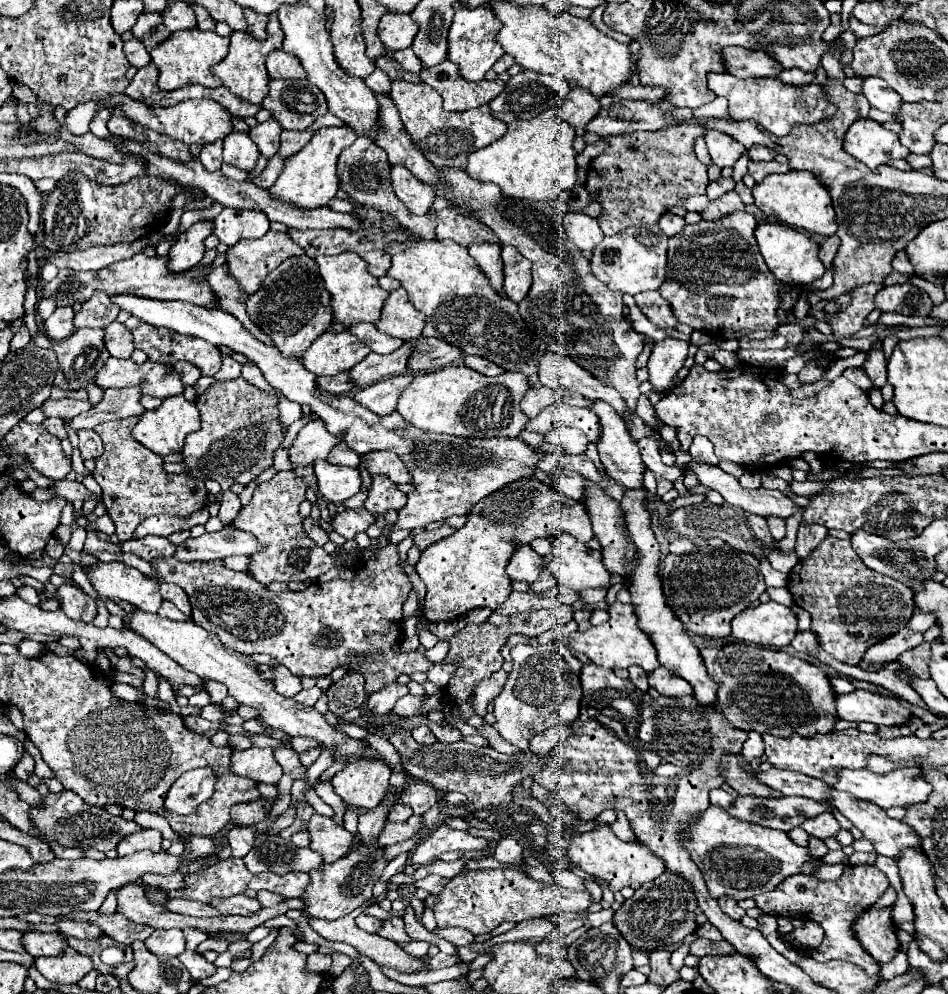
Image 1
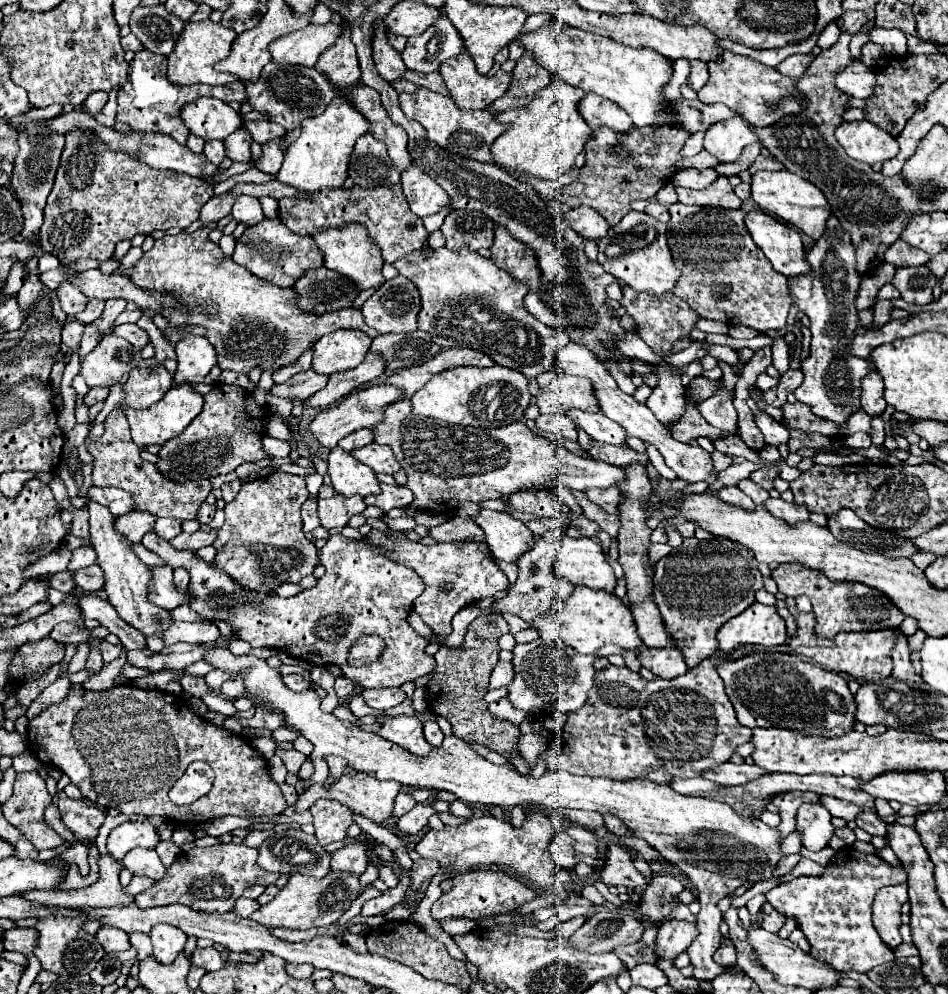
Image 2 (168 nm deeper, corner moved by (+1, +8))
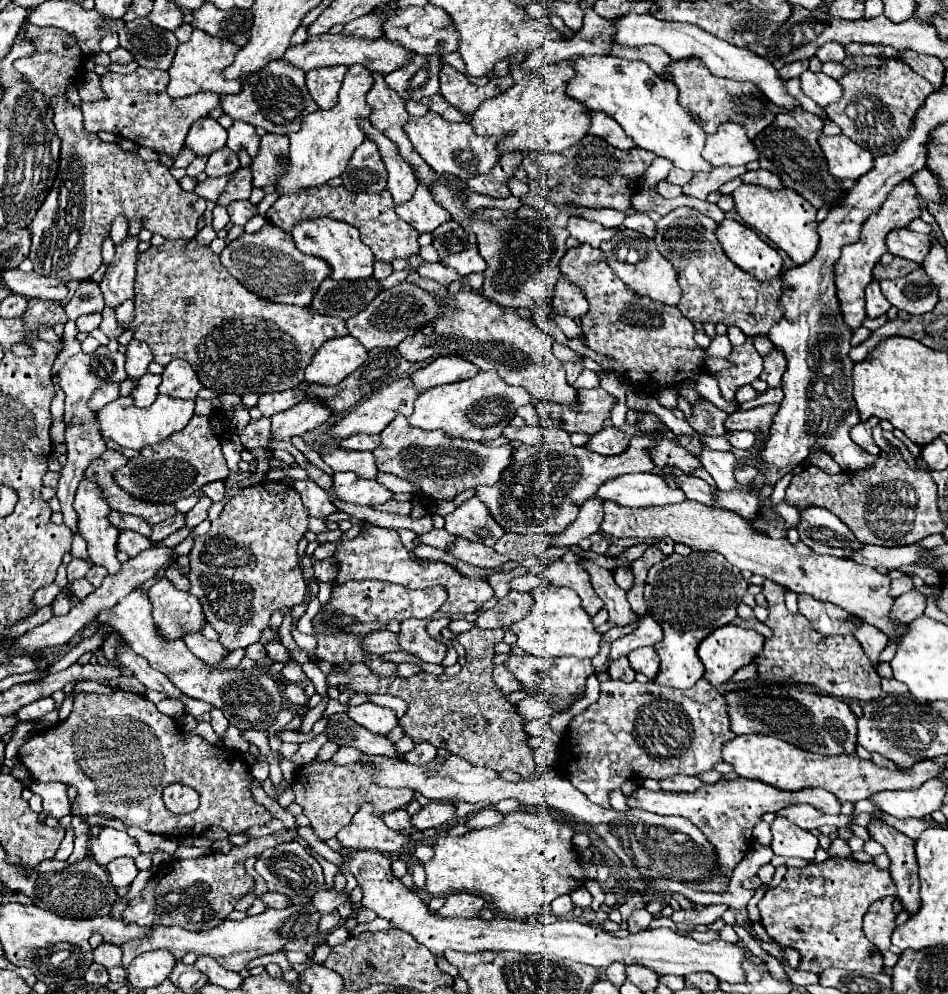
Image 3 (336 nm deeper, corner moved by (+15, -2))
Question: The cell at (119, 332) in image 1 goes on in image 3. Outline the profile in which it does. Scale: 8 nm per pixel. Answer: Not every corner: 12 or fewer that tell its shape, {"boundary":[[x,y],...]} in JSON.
{"boundary":[[135,338],[129,342],[125,370],[129,378],[147,374],[151,348]]}

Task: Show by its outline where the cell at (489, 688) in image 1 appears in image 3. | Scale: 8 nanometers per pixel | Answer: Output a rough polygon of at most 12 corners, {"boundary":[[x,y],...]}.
{"boundary":[[497,664],[493,670],[493,682],[511,694],[521,688],[519,680]]}

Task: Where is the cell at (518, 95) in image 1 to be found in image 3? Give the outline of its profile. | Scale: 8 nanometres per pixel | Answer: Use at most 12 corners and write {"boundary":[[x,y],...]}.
{"boundary":[[585,2],[583,27],[567,42],[549,42],[523,62],[537,70],[573,56],[609,56],[613,24]]}

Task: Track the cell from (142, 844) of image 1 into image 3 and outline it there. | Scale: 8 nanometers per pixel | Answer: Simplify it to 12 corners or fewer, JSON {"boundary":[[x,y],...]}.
{"boundary":[[103,828],[91,838],[91,856],[111,860],[137,858],[137,840],[127,832]]}

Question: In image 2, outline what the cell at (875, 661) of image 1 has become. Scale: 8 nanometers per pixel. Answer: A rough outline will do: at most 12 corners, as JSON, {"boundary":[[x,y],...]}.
{"boundary":[[813,612],[797,620],[793,652],[859,680],[891,674],[895,630],[815,636]]}

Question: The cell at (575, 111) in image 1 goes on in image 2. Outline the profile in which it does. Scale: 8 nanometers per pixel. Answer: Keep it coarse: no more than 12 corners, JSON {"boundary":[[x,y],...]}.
{"boundary":[[587,92],[579,114],[595,130],[629,132],[631,118],[615,102]]}

